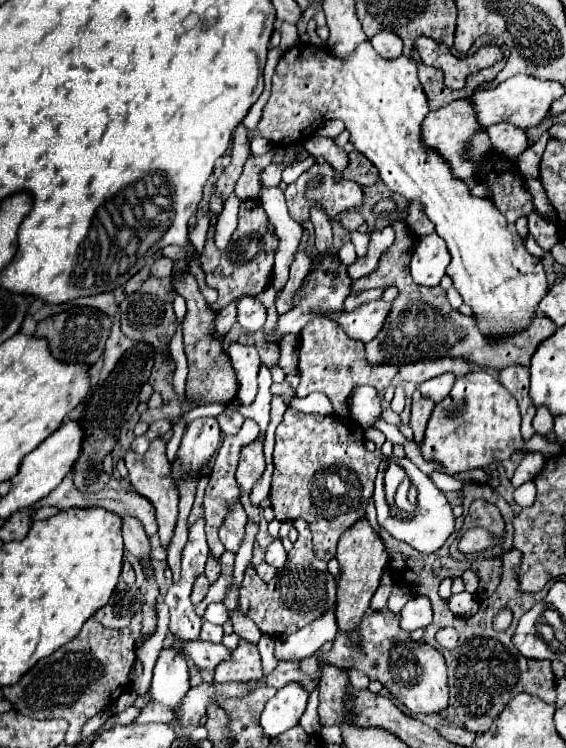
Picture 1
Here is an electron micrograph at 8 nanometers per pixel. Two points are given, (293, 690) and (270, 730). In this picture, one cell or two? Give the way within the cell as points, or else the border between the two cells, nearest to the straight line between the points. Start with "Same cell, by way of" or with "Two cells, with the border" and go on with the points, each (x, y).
Same cell, by way of (287, 708)

